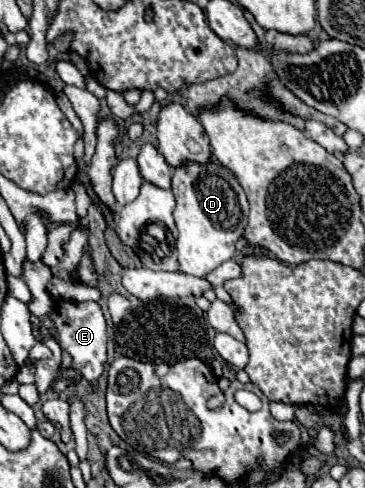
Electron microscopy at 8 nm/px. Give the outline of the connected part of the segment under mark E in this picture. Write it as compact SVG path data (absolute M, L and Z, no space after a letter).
M55 301L55 311L51 313L53 323L55 323L55 335L61 341L61 347L65 351L69 351L69 355L73 357L73 369L77 369L89 383L97 383L99 375L105 369L105 361L107 361L107 335L105 335L105 317L103 311L97 303L87 301L87 303L79 303L79 301Z

